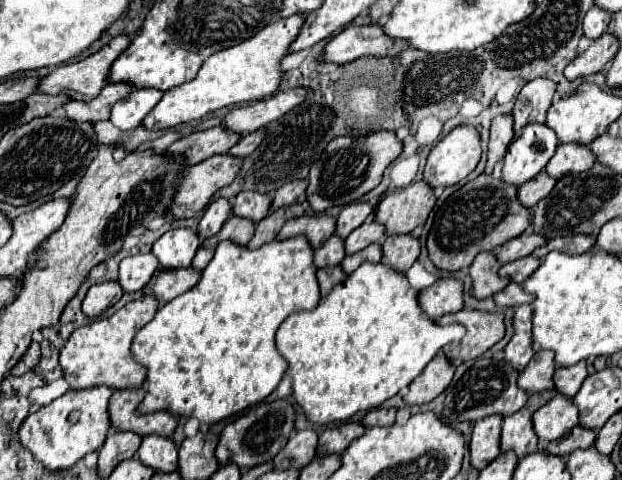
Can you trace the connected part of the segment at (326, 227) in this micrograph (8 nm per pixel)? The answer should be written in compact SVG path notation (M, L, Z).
M325 213L287 219L283 229L279 231L277 239L289 239L289 237L297 237L301 233L305 233L309 237L313 249L319 249L335 233L335 219Z

